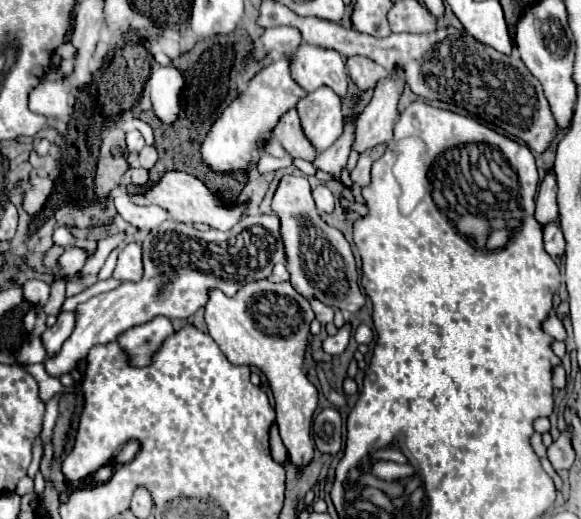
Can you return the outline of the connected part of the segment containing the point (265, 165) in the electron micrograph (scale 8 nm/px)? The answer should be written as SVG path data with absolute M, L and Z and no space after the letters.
M262 154L260 160L258 160L258 172L260 174L268 174L268 172L276 172L280 168L286 168L292 164L292 158L286 156L286 158L274 158L270 154Z

